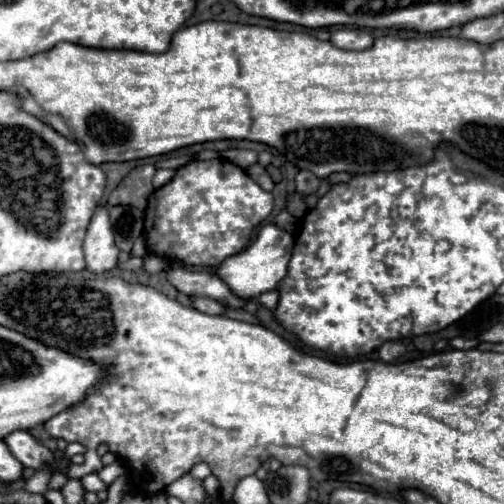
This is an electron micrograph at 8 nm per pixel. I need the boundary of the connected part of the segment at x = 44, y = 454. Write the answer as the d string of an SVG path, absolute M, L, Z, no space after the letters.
M27 431L9 433L3 441L7 443L7 447L15 455L15 459L19 459L25 467L37 469L37 467L53 461L53 453L47 447L43 447L41 443L37 443Z

